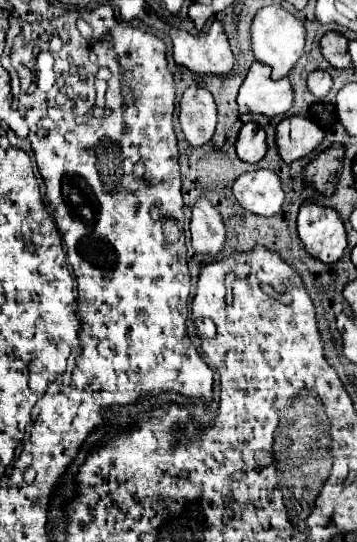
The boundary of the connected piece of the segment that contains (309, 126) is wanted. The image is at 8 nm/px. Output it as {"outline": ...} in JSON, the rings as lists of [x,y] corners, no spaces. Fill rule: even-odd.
{"outline":[[[285,117],[275,129],[275,143],[279,157],[285,163],[293,163],[309,155],[323,141],[323,131],[307,117]]]}

